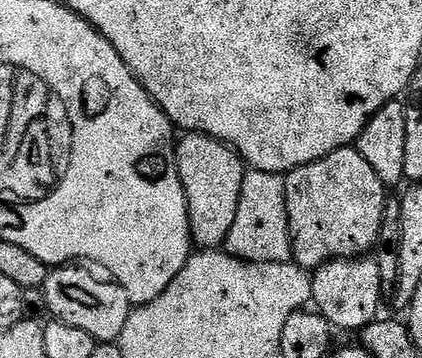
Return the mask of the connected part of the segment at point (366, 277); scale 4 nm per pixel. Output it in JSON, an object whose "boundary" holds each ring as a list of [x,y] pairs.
{"boundary":[[[374,259],[331,261],[311,273],[311,300],[314,308],[336,330],[364,329],[380,316],[379,304],[385,300],[381,276]]]}

